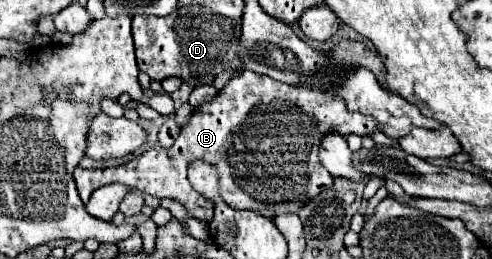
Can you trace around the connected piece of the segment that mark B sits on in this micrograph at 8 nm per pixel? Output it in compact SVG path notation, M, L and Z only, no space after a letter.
M348 39L334 43L334 47L324 55L330 61L328 69L322 69L314 73L312 79L296 85L286 85L268 75L256 75L252 71L234 75L212 101L202 103L198 111L192 111L190 121L182 127L176 143L170 149L164 149L160 143L156 143L146 153L118 167L76 167L74 181L82 201L88 203L92 191L102 185L124 183L158 199L176 199L192 217L210 223L212 203L202 199L202 195L198 195L186 179L188 163L192 159L202 159L216 165L220 175L220 193L232 209L264 211L260 215L268 219L274 219L282 213L298 213L312 197L320 195L334 183L332 175L328 175L318 161L320 141L324 135L340 133L342 137L370 137L380 131L380 125L374 117L348 111L346 101L340 99L340 79L358 67L372 71L378 83L384 87L384 63L380 55L368 49L364 43Z

